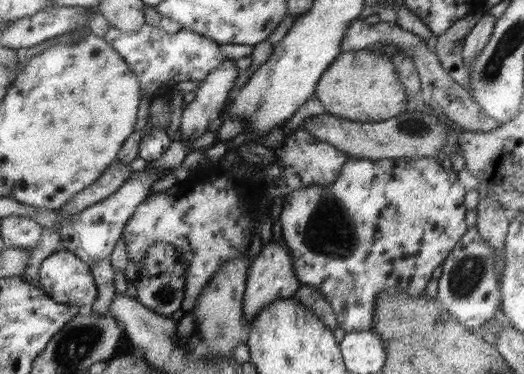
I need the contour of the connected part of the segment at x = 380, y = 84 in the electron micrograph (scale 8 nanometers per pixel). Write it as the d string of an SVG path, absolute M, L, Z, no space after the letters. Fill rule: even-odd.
M367 48L342 51L321 76L316 94L328 114L361 123L385 121L408 109L408 91L391 59L390 51L375 52Z

